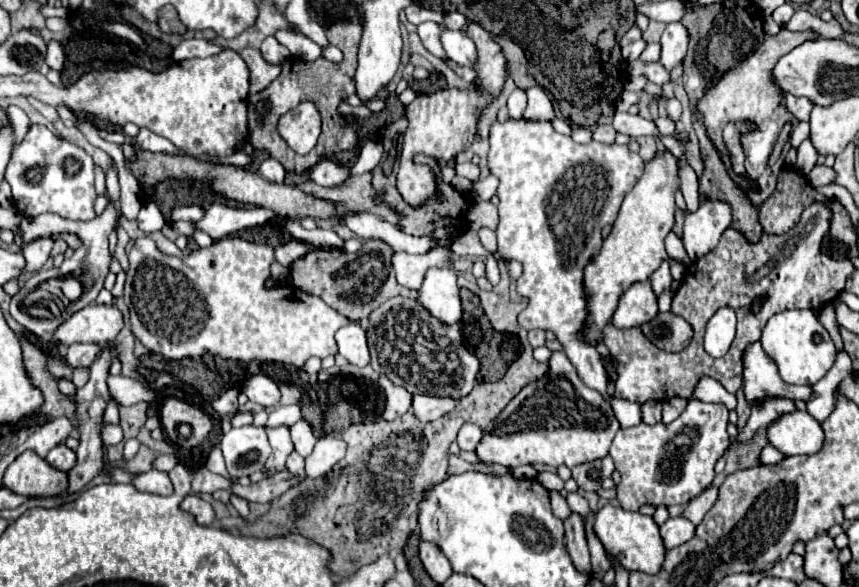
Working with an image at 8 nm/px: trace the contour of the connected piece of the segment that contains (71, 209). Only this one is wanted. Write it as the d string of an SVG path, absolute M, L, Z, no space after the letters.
M30 126L22 144L12 152L6 168L16 208L24 216L54 212L68 220L92 220L94 212L94 160L80 146L56 138L46 126Z

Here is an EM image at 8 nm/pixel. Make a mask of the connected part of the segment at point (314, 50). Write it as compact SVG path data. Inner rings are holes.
M276 30L274 34L294 56L302 58L302 60L316 60L320 58L322 50L316 42L312 42L308 36L304 34L292 34L288 30Z

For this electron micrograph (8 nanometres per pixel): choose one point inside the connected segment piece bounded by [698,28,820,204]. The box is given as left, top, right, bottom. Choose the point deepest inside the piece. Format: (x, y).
(747, 91)

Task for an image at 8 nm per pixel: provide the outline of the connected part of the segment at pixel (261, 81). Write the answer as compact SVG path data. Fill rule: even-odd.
M244 48L240 56L250 68L250 94L264 90L274 78L278 78L280 64L268 64L258 48Z

